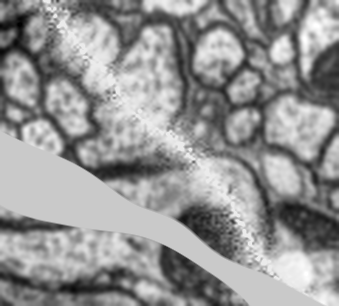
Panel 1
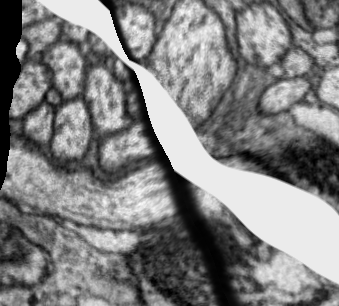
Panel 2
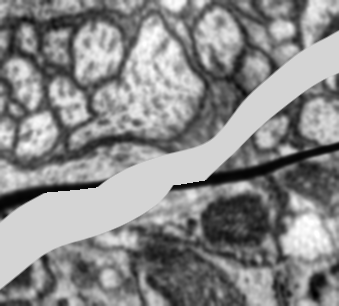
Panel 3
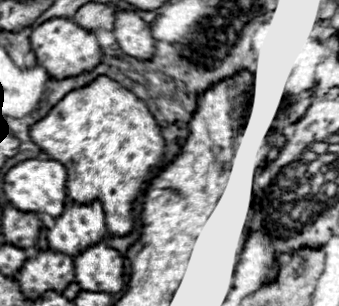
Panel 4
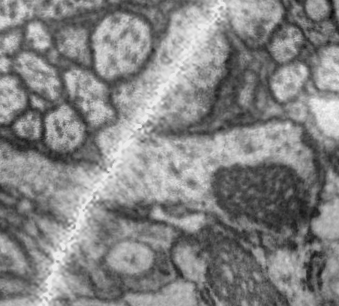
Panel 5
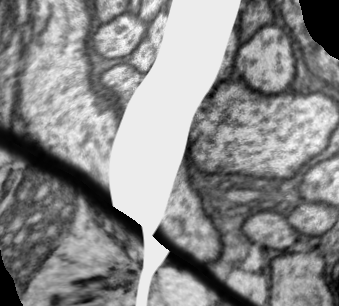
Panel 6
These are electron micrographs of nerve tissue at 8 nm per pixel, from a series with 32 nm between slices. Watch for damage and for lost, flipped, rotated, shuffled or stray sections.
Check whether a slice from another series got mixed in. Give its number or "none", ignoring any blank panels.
none

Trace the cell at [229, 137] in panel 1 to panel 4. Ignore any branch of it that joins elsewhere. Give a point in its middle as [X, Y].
[135, 36]

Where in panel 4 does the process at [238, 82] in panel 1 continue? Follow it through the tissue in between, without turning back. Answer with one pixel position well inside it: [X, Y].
[92, 16]

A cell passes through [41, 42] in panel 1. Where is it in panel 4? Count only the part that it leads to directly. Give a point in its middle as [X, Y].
[8, 261]

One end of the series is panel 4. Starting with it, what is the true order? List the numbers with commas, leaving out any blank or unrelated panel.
4, 2, 3, 6, 5, 1

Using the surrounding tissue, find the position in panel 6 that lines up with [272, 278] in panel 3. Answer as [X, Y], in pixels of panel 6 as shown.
[120, 259]

